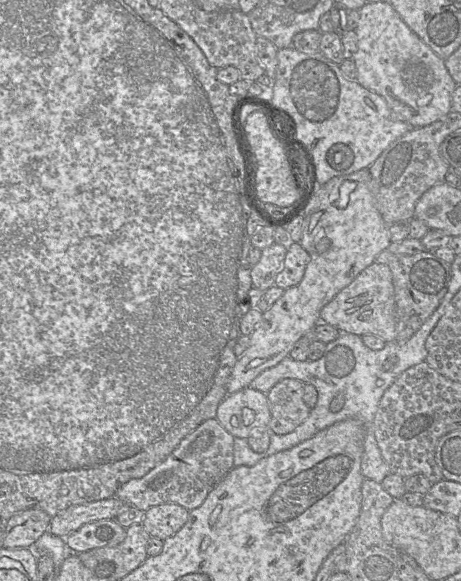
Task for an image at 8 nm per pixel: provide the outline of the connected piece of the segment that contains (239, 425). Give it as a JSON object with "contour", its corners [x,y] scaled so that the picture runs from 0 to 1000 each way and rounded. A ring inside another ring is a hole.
{"contour":[[[534,666],[495,678],[475,695],[466,719],[510,754],[538,754],[560,735],[586,725],[581,683],[573,675]]]}

